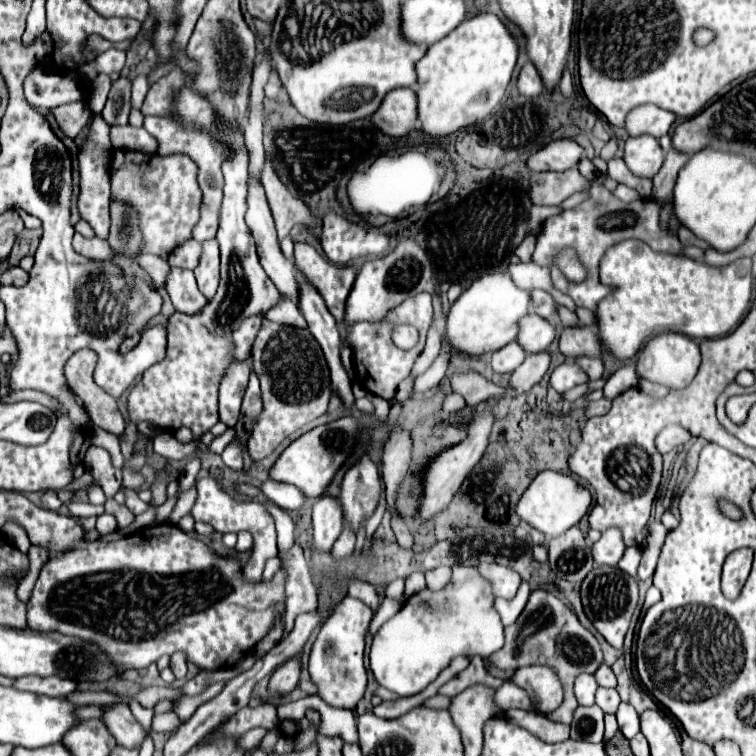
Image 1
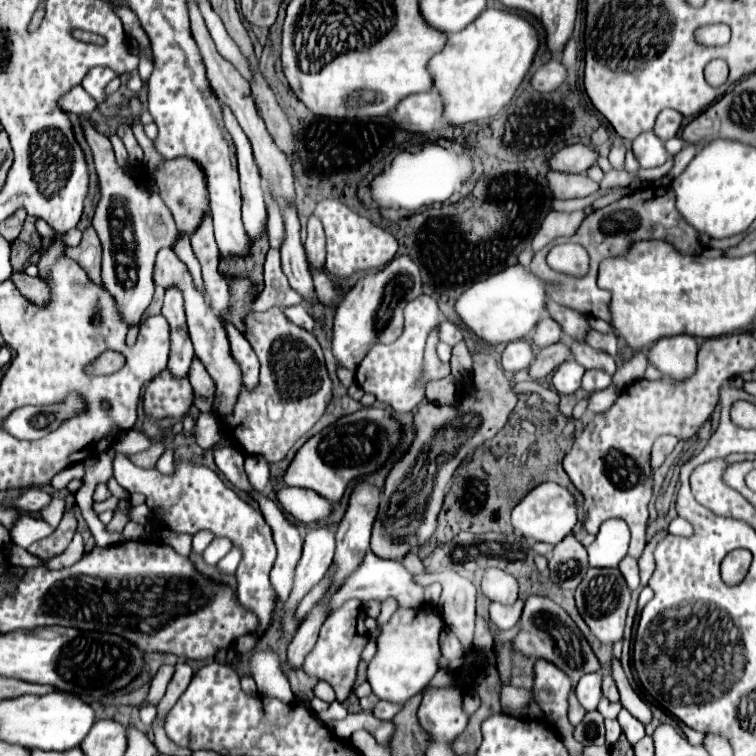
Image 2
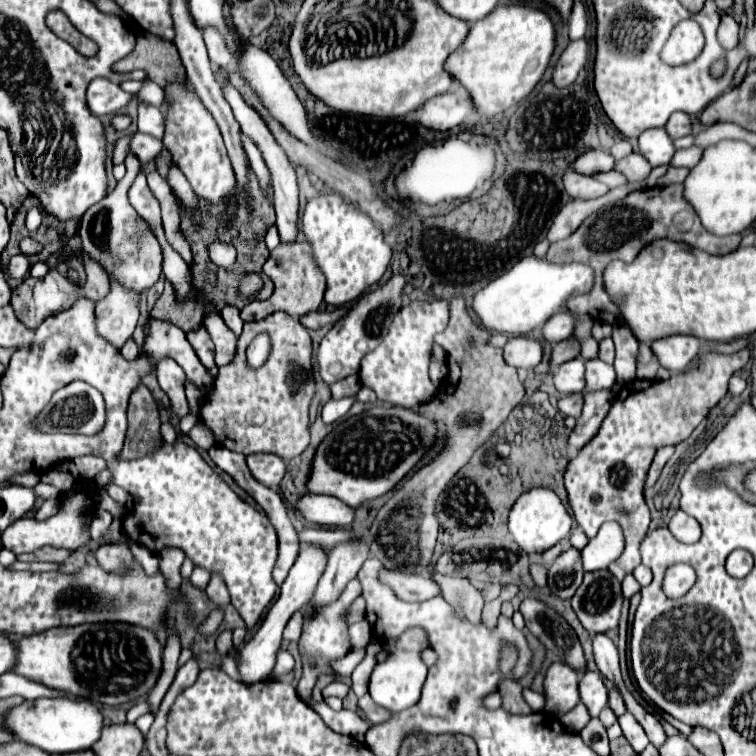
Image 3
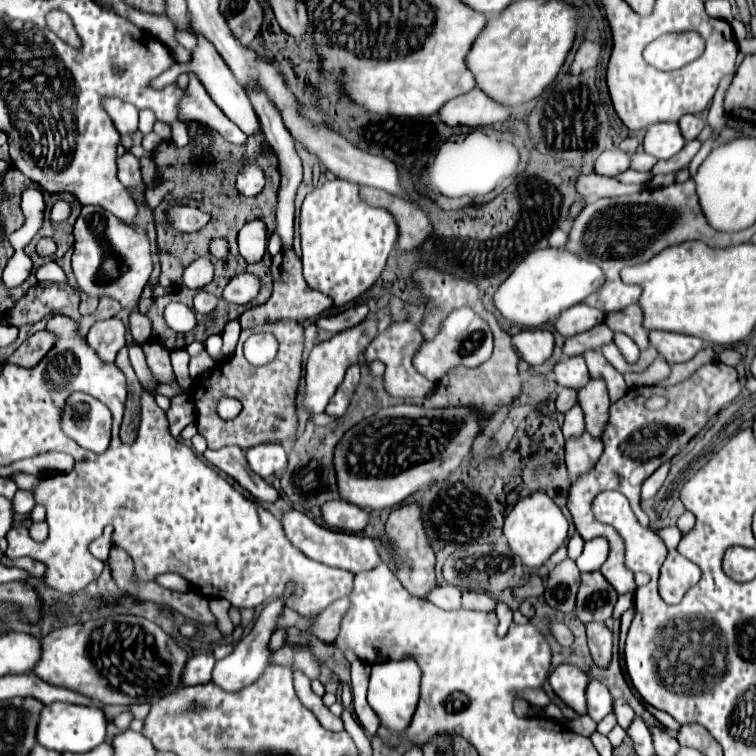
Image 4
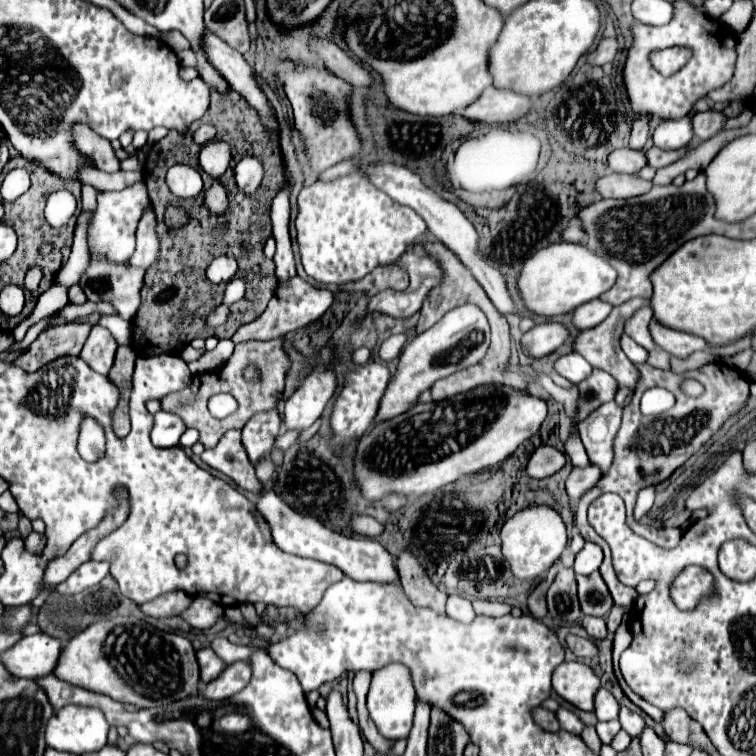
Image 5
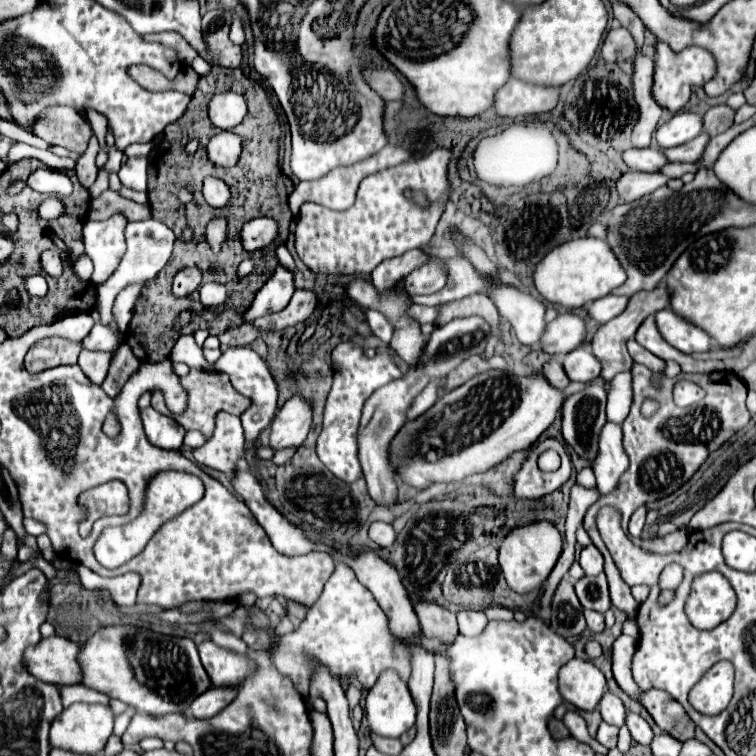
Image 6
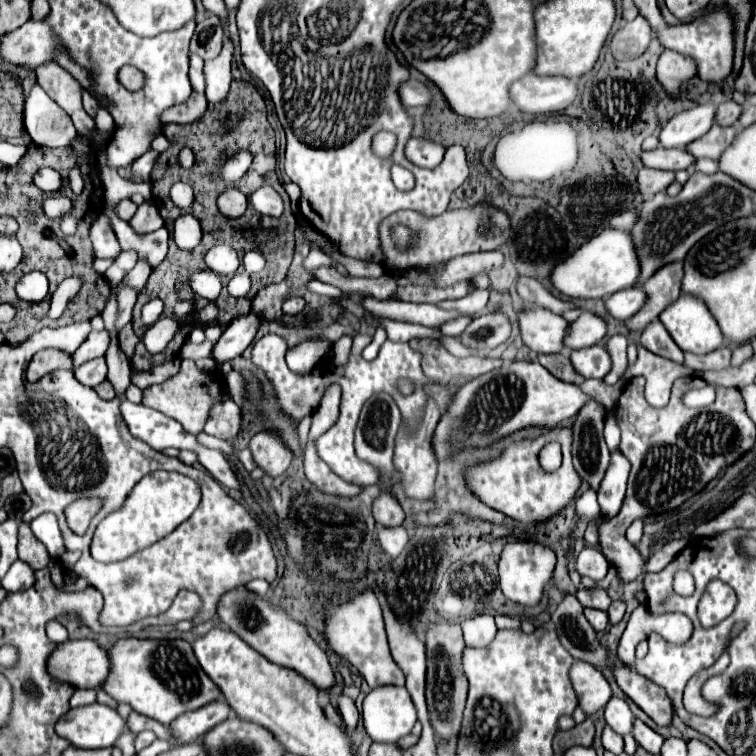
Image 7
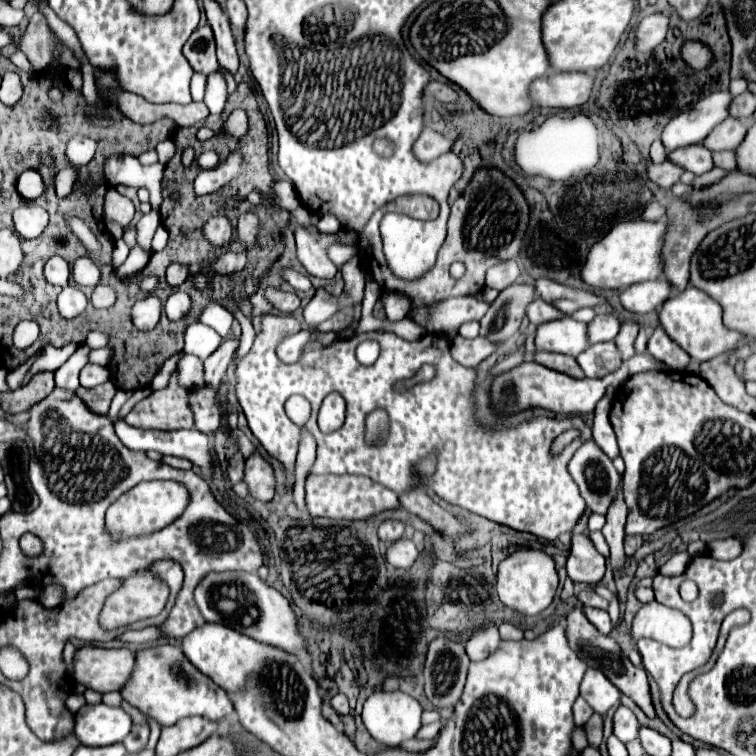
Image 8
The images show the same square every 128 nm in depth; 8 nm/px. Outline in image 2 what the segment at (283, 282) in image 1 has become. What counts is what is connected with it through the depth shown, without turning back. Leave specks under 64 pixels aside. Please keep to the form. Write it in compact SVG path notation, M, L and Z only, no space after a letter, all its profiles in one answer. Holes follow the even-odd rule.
M226 106L224 108L224 122L228 132L234 138L234 146L238 152L238 170L240 170L240 184L242 184L242 220L244 220L244 228L250 234L252 240L262 238L266 232L266 220L268 220L268 212L266 212L266 200L264 200L264 184L260 178L260 172L256 168L254 156L252 156L252 148L250 148L250 140L246 138L246 134L242 132L240 124L236 124L236 118L232 116L232 112L228 112Z

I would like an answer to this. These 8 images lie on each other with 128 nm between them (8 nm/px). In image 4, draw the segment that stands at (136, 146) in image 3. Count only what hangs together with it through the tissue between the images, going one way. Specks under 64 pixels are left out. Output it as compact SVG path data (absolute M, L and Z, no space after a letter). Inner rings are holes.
M130 150L126 152L126 156L118 158L118 180L130 190L130 192L138 192L138 196L144 200L144 190L140 188L142 184L142 176L140 176L140 158L134 156Z

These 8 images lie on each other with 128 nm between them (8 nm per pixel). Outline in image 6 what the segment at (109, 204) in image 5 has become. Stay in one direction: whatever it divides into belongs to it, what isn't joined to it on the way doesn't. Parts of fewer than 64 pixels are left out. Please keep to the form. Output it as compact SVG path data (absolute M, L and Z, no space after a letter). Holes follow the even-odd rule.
M134 156L134 158L128 158L118 176L120 176L120 182L125 187L138 192L147 192L148 182L148 164L150 157ZM120 212L112 214L108 220L84 224L82 240L86 254L94 262L94 272L90 276L90 282L94 286L100 286L118 268L126 252L126 238L124 238L126 224L128 220Z

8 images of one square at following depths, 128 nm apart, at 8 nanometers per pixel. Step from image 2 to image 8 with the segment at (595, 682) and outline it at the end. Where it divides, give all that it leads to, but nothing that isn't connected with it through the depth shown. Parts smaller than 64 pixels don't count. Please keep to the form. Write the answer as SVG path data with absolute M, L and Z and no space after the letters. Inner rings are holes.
M620 704L616 708L616 712L614 712L614 722L612 724L614 724L616 738L620 738L622 742L630 742L630 740L638 738L640 724L638 724L638 720L636 720L636 716L634 716L634 712L630 708Z

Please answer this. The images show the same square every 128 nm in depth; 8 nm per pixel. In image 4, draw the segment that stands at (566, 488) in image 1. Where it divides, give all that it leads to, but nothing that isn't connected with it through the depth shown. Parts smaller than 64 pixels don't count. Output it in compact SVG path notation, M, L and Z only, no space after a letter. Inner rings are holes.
M532 492L524 496L506 516L504 536L508 538L512 552L520 556L520 560L530 570L538 570L562 544L566 544L568 520L564 518L562 510L554 504L554 500L546 492Z

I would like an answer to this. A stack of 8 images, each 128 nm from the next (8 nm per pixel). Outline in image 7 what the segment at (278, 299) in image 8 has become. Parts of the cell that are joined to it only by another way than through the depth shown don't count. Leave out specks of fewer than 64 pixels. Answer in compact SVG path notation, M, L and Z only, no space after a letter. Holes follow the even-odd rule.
M292 296L292 298L288 298L288 300L284 302L284 314L286 314L286 316L296 316L296 314L300 314L304 308L306 308L306 302L304 302L302 296Z

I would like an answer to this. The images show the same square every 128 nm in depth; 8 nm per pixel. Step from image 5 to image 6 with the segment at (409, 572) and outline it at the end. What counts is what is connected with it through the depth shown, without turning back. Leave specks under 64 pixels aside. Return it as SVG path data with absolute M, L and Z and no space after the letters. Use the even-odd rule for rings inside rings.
M416 600L414 612L420 620L420 628L426 636L436 636L444 642L452 642L458 634L456 614L452 614L446 606L428 600Z

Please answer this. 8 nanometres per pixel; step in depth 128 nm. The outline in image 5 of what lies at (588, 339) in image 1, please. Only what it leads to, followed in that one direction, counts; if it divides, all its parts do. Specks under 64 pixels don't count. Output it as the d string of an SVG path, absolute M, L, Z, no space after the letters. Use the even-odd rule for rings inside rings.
M606 402L578 422L580 438L586 446L586 452L594 464L606 472L612 462L612 440L620 428L622 408L616 402Z

